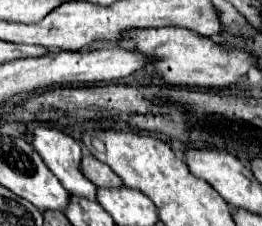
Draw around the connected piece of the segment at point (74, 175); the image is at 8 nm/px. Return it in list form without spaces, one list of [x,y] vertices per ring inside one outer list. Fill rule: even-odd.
[[[52,128],[34,130],[34,148],[42,156],[48,170],[60,180],[60,184],[74,196],[96,202],[98,188],[80,170],[80,144],[68,134]]]

